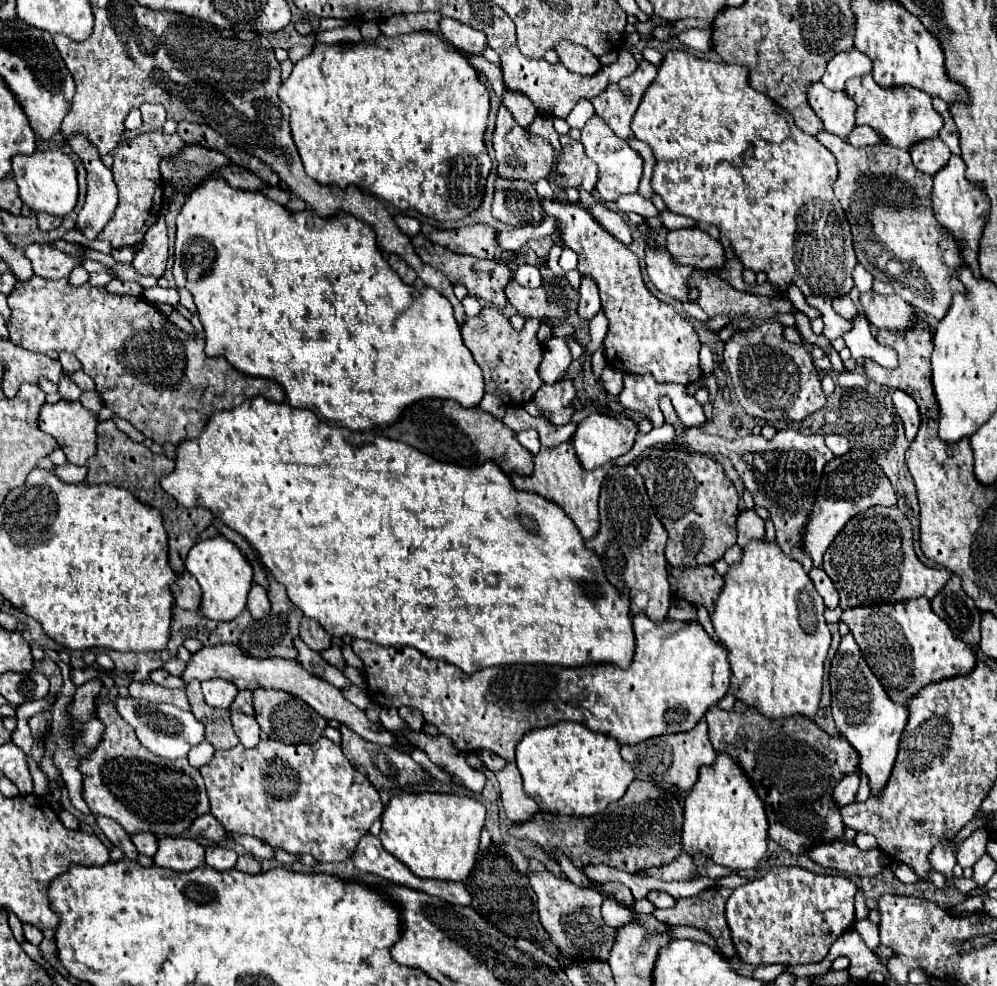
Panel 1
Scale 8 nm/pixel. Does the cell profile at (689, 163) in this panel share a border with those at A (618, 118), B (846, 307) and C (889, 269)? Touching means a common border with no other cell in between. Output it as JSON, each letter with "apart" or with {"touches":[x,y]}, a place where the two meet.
{"A":{"touches":[640,103]},"B":{"touches":[840,296]},"C":{"touches":[837,198]}}

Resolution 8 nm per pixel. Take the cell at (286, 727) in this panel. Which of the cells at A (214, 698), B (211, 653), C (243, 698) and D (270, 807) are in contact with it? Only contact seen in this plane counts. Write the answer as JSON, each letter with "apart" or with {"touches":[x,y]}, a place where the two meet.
{"A":"apart","B":{"touches":[294,696]},"C":{"touches":[253,703]},"D":{"touches":[294,743]}}

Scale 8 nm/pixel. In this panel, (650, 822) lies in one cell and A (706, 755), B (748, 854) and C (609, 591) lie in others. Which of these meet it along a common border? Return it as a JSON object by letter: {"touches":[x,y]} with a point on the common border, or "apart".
{"A":{"touches":[649,781]},"B":{"touches":[683,821]},"C":"apart"}

